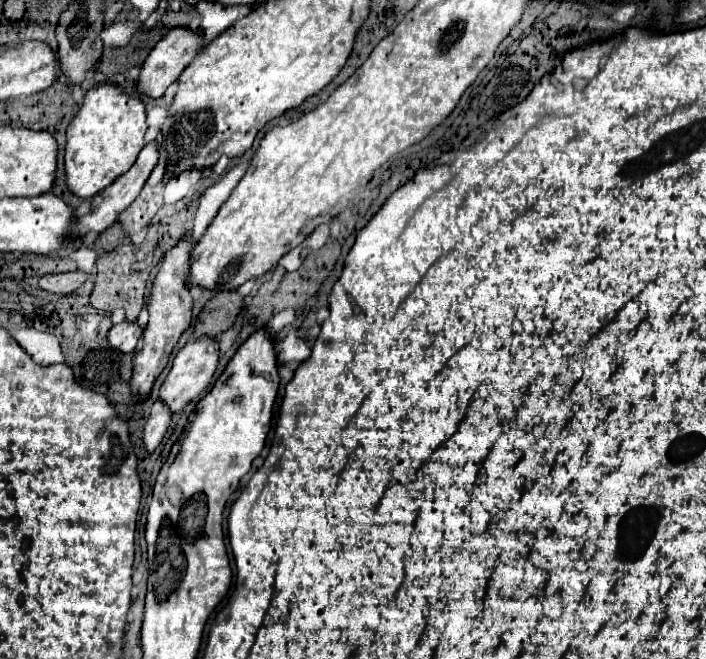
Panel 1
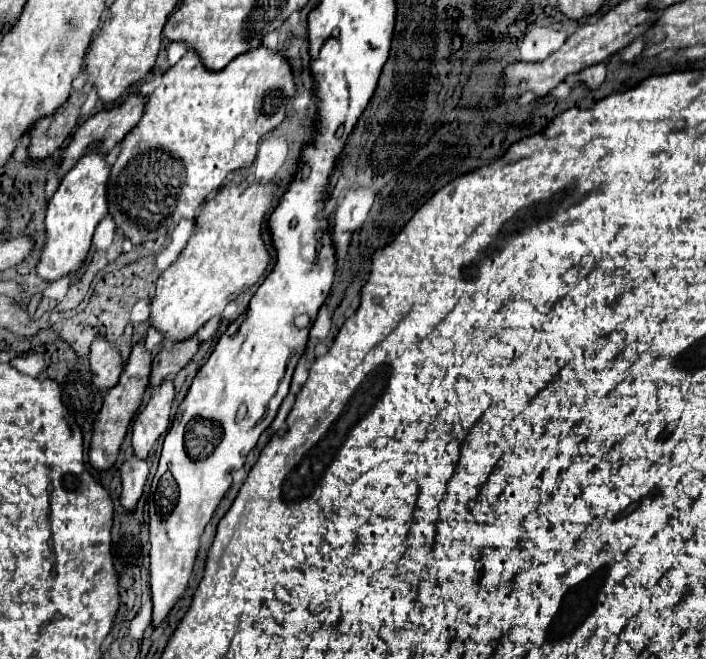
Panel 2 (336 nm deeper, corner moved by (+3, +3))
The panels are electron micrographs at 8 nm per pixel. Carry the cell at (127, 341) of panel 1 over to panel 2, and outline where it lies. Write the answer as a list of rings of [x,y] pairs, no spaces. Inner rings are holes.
[[[97,337],[91,345],[89,363],[91,363],[93,383],[99,391],[107,391],[117,385],[119,375],[123,371],[123,359],[115,345],[111,345],[103,337]]]

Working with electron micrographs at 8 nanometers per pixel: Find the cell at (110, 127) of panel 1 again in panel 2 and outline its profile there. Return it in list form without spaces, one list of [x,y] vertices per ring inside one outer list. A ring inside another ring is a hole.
[[[87,153],[83,155],[77,165],[63,177],[59,189],[51,197],[47,205],[45,217],[45,247],[37,261],[37,275],[47,281],[59,281],[67,275],[75,275],[91,249],[91,237],[99,221],[107,215],[107,179],[109,179],[109,165],[105,163],[105,155],[101,153]]]

